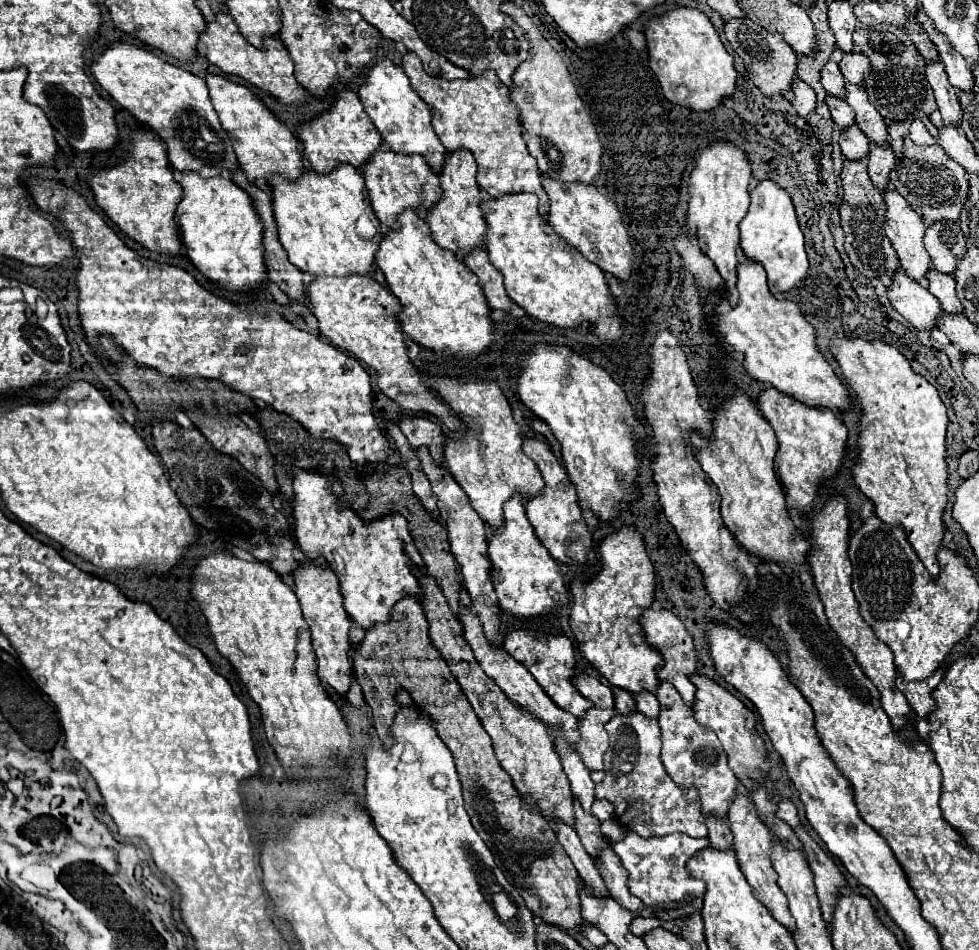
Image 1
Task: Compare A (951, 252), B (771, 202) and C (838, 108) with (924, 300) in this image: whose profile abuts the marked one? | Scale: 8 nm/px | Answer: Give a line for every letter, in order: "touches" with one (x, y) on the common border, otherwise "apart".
A: apart
B: apart
C: apart

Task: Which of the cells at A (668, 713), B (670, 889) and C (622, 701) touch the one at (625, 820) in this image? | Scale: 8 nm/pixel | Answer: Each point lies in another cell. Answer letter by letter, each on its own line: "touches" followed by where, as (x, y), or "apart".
A: touches (672, 778)
B: touches (664, 835)
C: touches (626, 714)

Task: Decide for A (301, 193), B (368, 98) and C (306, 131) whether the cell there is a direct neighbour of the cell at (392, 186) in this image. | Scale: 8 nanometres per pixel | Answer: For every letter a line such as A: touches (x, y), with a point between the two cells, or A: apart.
A: touches (370, 202)
B: touches (413, 154)
C: touches (371, 157)

